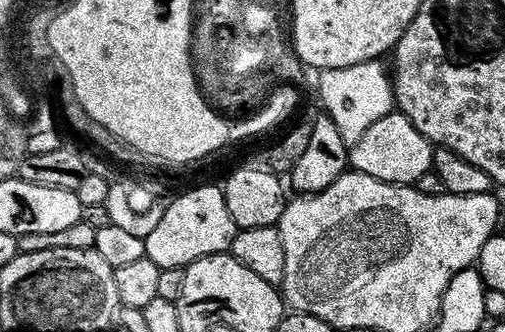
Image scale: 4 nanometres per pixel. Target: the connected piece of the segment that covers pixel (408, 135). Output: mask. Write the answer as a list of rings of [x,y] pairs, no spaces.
[[[391,113],[380,117],[376,125],[368,125],[364,129],[364,137],[360,137],[348,147],[348,163],[353,170],[368,173],[368,177],[376,177],[385,183],[399,185],[417,184],[418,178],[424,172],[431,170],[434,162],[434,147],[400,113]]]

